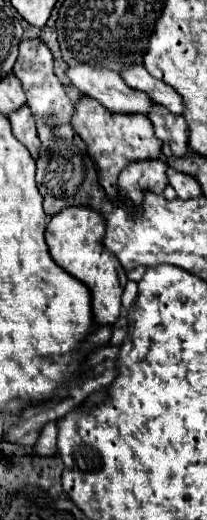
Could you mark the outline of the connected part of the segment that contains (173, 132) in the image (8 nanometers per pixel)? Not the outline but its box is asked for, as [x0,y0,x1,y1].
[150,105,190,157]

